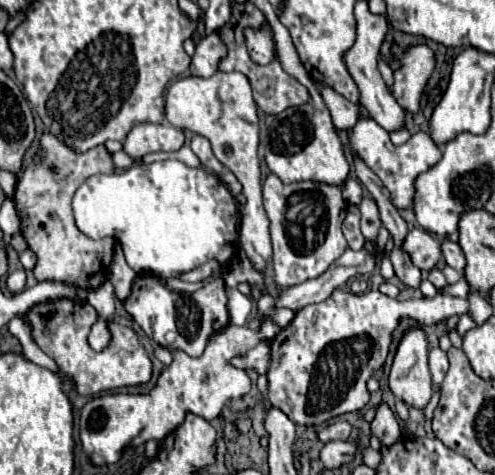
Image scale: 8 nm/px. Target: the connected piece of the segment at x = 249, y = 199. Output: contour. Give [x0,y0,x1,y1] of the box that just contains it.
[166,72,272,270]

